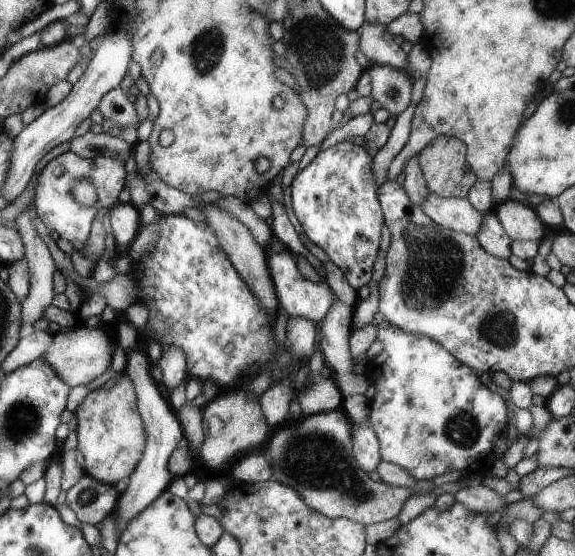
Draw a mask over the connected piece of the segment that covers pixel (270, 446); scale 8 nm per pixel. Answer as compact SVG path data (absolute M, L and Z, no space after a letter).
M343 409L301 415L280 427L268 439L262 452L271 464L272 479L292 487L302 496L308 508L328 518L345 518L364 526L387 521L399 515L403 503L411 495L436 488L428 480L417 480L412 489L407 489L369 478L353 454L354 431Z

